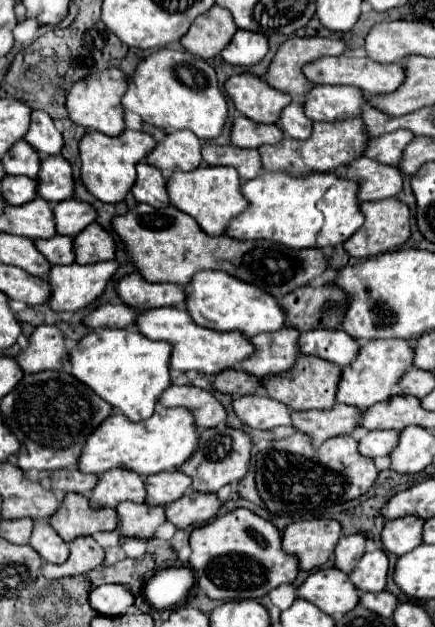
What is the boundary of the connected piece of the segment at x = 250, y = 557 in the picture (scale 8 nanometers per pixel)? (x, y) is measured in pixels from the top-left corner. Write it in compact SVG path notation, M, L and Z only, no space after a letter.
M235 509L223 517L213 519L211 523L195 529L191 533L191 559L189 565L197 575L197 585L211 599L223 601L241 601L241 599L259 599L283 583L293 583L299 573L297 555L285 553L281 547L281 531L271 523L261 519L249 509Z

